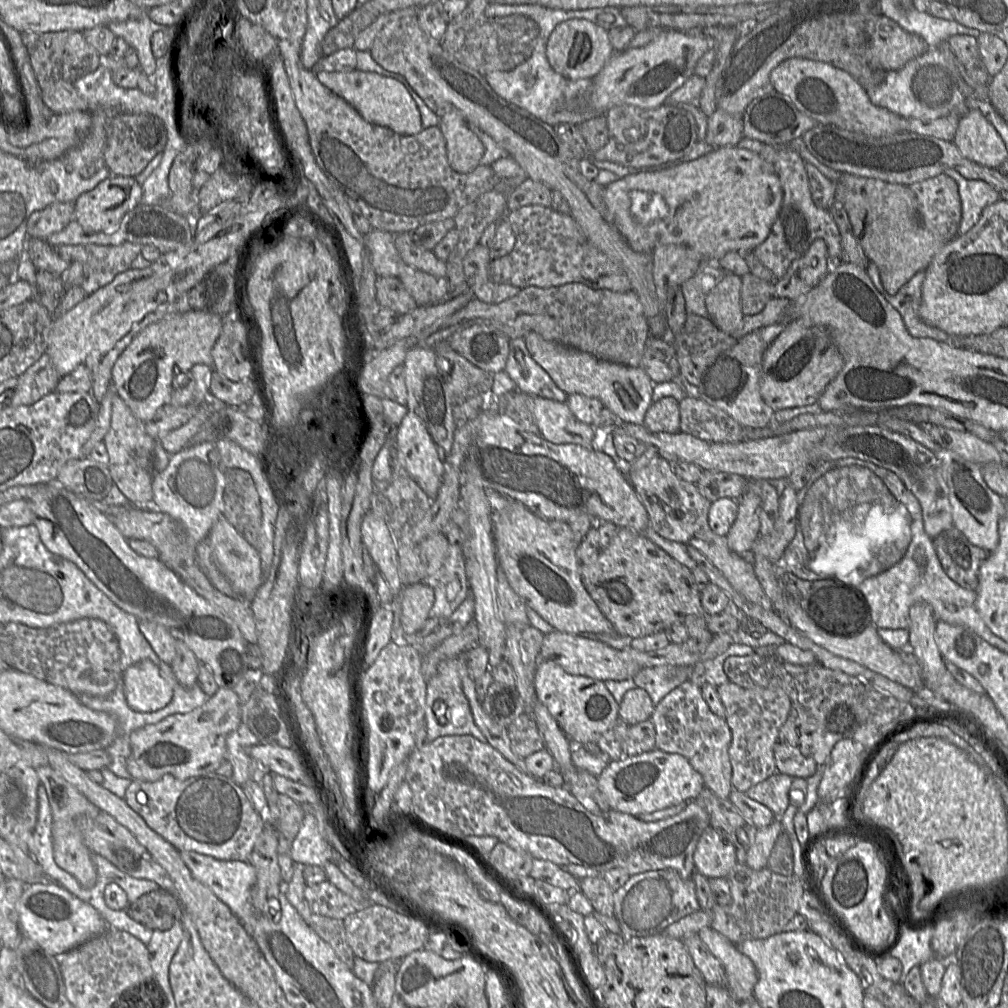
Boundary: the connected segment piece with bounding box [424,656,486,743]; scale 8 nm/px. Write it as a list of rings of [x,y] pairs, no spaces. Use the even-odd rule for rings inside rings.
[[[458,656],[441,661],[437,667],[437,671],[438,673],[432,676],[426,684],[424,721],[427,727],[427,734],[424,743],[430,743],[439,737],[450,735],[471,735],[481,742],[486,742],[483,734],[474,722],[468,699],[463,692],[458,673]],[[438,701],[444,702],[450,712],[450,721],[445,725],[439,724],[434,712],[434,704]]]

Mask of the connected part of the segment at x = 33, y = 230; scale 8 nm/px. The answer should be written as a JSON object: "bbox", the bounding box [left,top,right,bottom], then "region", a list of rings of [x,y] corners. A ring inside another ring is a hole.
{"bbox":[27,202,74,240],"region":[[[56,202],[33,212],[27,223],[28,238],[47,240],[53,233],[64,229],[74,220],[74,203]]]}

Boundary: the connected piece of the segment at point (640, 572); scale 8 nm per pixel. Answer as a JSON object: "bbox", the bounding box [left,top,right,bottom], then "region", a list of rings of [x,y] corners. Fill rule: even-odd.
{"bbox":[580,528,740,638],"region":[[[618,528],[608,546],[598,552],[588,564],[580,566],[584,587],[616,632],[625,638],[641,638],[666,630],[676,623],[684,623],[689,615],[703,615],[708,630],[713,634],[730,633],[734,636],[740,620],[728,613],[710,615],[703,608],[691,570],[654,544],[644,535],[629,528]]]}

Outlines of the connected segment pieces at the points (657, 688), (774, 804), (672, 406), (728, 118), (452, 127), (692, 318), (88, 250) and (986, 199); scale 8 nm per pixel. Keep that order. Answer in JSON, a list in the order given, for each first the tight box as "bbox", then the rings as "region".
[{"bbox":[632,666,692,705],"region":[[[658,666],[642,668],[632,678],[636,687],[644,689],[654,705],[657,705],[670,691],[688,681],[692,666],[687,670],[677,670],[679,666]]]},{"bbox":[745,772,794,817],"region":[[[776,772],[766,780],[750,787],[745,794],[766,806],[774,817],[781,817],[789,806],[789,790],[794,777]]]},{"bbox":[643,397,680,433],"region":[[[664,397],[652,403],[646,412],[643,426],[652,433],[680,432],[679,402],[673,397]]]},{"bbox":[705,108,743,148],"region":[[[716,108],[714,113],[707,117],[707,132],[705,143],[713,148],[736,147],[743,139],[743,126],[741,116],[732,115]]]},{"bbox":[438,116,484,174],"region":[[[442,116],[438,126],[446,141],[451,168],[460,174],[476,169],[483,157],[484,146],[469,129],[467,122],[457,116]]]},{"bbox":[673,314,736,387],"region":[[[687,314],[682,330],[673,338],[681,376],[697,387],[705,369],[736,342],[709,317]]]},{"bbox":[53,242,142,295],"region":[[[125,242],[121,245],[60,245],[53,246],[65,260],[80,262],[83,276],[80,287],[87,295],[109,284],[116,275],[131,267],[142,245]]]},{"bbox":[943,168,1001,236],"region":[[[948,168],[943,173],[953,178],[958,185],[962,217],[957,236],[962,236],[976,225],[982,211],[1001,197],[999,192],[985,181],[967,179],[953,168]]]}]

